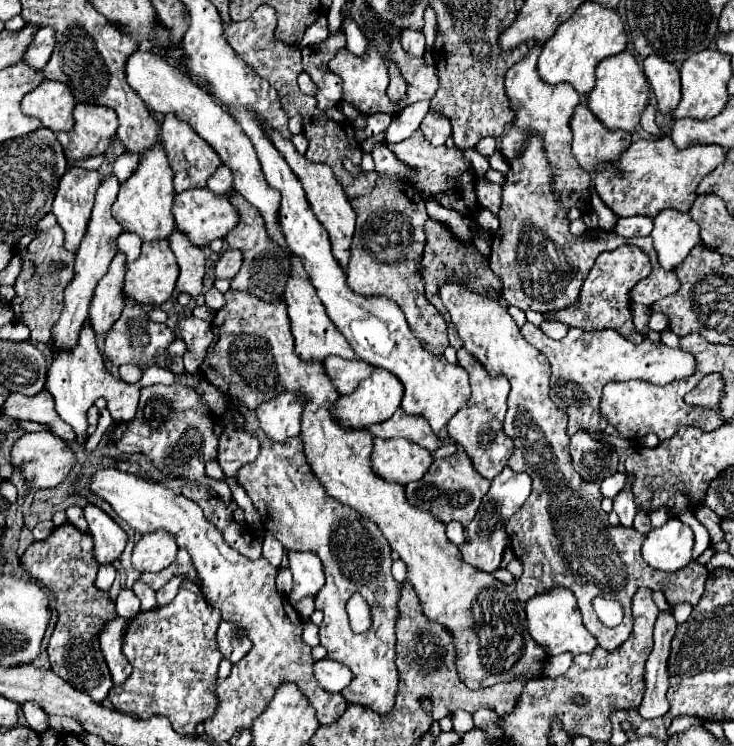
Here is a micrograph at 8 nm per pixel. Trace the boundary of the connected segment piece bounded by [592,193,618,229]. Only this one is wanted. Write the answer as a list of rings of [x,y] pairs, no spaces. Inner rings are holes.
[[[592,193],[592,207],[598,213],[598,229],[612,229],[618,217],[612,215],[612,211],[608,211],[608,207],[604,207],[602,199],[596,193]]]

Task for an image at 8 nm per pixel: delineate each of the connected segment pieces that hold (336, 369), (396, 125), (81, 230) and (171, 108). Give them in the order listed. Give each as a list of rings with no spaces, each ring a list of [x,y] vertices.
[[[332,357],[324,361],[324,369],[328,379],[332,381],[332,385],[336,387],[336,391],[340,395],[348,395],[356,389],[356,385],[370,375],[372,365],[360,361],[360,359],[340,359],[340,357]]]
[[[416,101],[412,105],[406,105],[400,115],[396,115],[390,123],[390,127],[384,131],[384,141],[382,143],[398,143],[408,139],[424,119],[424,115],[430,109],[430,101]]]
[[[70,167],[60,179],[52,213],[58,225],[64,229],[64,249],[76,253],[82,237],[88,229],[90,211],[94,205],[94,195],[102,183],[98,171],[88,171],[80,167]]]
[[[138,49],[126,63],[126,77],[130,87],[142,97],[142,101],[152,109],[158,111],[162,115],[176,115],[176,119],[188,123],[222,159],[222,163],[226,167],[232,169],[234,173],[234,191],[238,191],[246,201],[250,201],[254,207],[258,207],[258,211],[264,215],[268,233],[272,235],[272,239],[276,243],[280,243],[280,247],[288,249],[288,245],[284,243],[284,235],[280,235],[280,227],[276,227],[276,201],[280,201],[280,195],[276,195],[276,191],[272,191],[272,187],[268,187],[258,159],[256,159],[256,151],[250,143],[250,139],[244,135],[242,127],[238,127],[238,123],[228,115],[228,111],[224,111],[224,107],[220,107],[212,95],[208,95],[204,89],[200,89],[196,83],[192,83],[190,77],[186,77],[186,73],[182,73],[182,69],[158,55],[150,55],[148,51]]]

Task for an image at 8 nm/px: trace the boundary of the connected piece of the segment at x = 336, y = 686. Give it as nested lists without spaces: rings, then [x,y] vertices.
[[[322,659],[322,661],[314,663],[314,677],[318,679],[318,683],[326,691],[340,693],[350,683],[352,673],[342,663],[336,663],[336,661],[330,661],[330,659]]]

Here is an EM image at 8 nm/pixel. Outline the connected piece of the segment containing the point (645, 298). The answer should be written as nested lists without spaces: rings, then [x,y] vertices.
[[[640,237],[640,239],[634,239],[634,241],[636,241],[636,245],[638,245],[640,249],[644,249],[646,255],[650,257],[650,261],[652,261],[652,273],[650,273],[646,279],[642,279],[642,281],[630,291],[630,301],[650,307],[656,303],[656,301],[660,301],[662,297],[676,293],[676,291],[680,289],[680,283],[678,283],[674,271],[664,271],[664,269],[660,267],[650,237]]]

